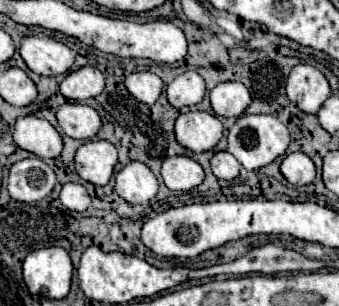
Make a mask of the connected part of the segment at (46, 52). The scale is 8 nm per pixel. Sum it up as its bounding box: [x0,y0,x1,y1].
[20,36,76,76]

